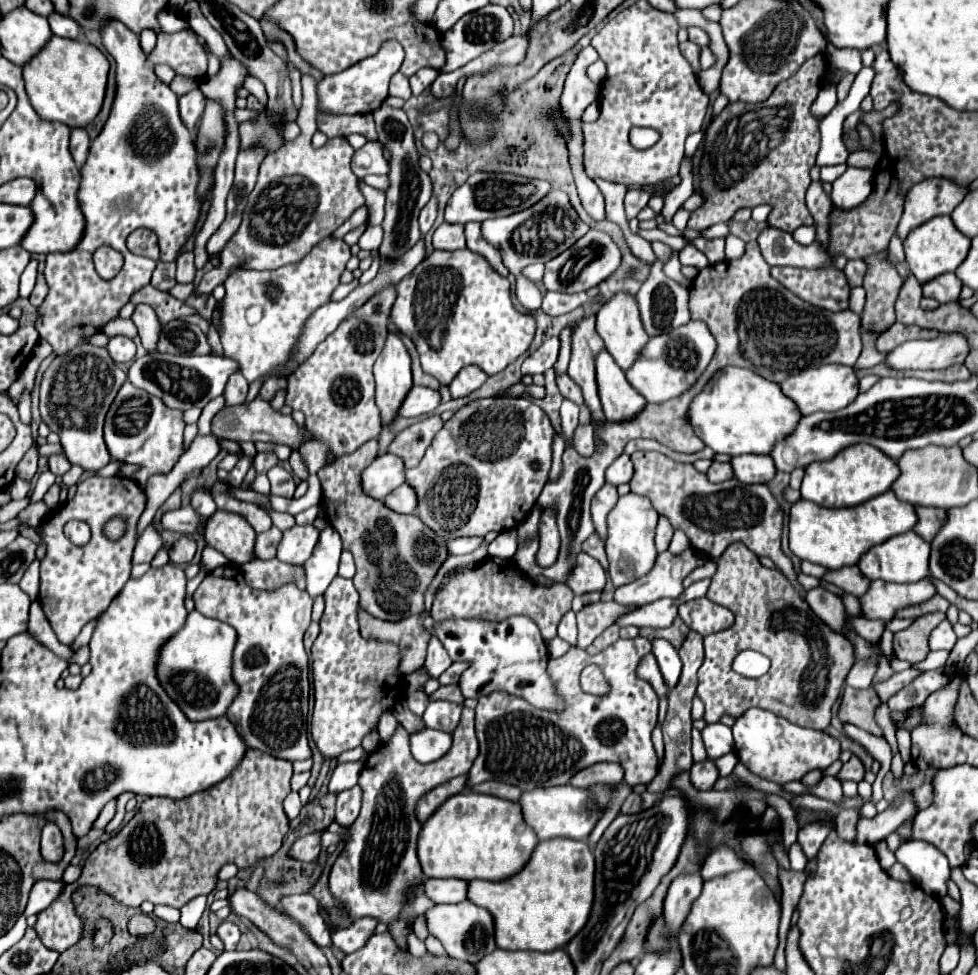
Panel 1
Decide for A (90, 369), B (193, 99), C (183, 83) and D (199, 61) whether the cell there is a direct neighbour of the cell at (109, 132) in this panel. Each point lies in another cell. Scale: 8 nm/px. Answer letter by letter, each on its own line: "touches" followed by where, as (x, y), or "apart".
A: touches (70, 350)
B: touches (180, 116)
C: touches (172, 90)
D: touches (149, 62)

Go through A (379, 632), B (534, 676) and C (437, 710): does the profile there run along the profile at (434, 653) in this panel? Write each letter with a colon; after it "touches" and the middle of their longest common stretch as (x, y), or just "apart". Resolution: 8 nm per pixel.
A: touches (426, 651)
B: touches (443, 648)
C: apart

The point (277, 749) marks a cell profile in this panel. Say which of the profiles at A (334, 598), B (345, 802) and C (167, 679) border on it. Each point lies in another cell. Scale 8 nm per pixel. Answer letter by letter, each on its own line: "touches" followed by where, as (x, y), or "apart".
A: touches (310, 665)
B: apart
C: touches (232, 652)

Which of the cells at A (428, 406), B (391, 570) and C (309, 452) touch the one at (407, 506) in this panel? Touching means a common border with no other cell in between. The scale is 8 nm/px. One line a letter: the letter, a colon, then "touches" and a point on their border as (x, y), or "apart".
A: apart
B: touches (394, 511)
C: apart

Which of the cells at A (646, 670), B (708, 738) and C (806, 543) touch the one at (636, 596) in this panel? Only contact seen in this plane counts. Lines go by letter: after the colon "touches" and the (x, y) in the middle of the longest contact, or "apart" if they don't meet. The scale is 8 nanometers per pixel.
A: apart
B: apart
C: apart

